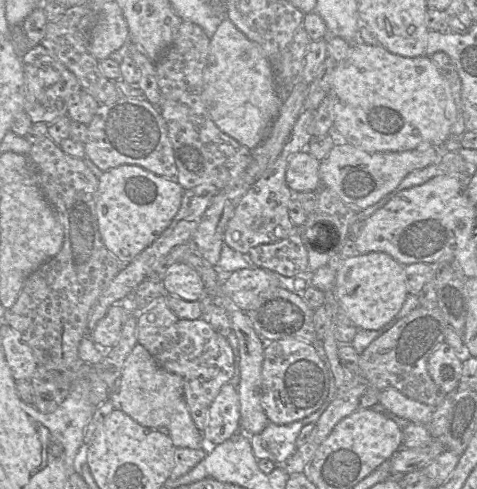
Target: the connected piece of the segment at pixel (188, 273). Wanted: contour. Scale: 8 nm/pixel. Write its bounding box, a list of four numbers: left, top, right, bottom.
[162,262,204,301]

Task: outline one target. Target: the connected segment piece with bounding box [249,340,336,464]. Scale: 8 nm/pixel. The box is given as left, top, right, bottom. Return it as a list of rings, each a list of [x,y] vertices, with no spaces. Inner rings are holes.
[[[317,340],[313,346],[325,367],[329,384],[327,397],[318,410],[301,420],[285,425],[270,422],[262,432],[249,435],[252,451],[257,460],[269,459],[275,464],[283,464],[295,452],[296,439],[301,429],[309,423],[316,423],[336,396],[335,378],[323,341]]]

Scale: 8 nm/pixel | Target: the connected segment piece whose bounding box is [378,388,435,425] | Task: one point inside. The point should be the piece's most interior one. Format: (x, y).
(414, 411)

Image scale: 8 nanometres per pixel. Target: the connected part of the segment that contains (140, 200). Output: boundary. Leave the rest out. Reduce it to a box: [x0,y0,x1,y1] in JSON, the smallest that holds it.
[95,164,184,265]

